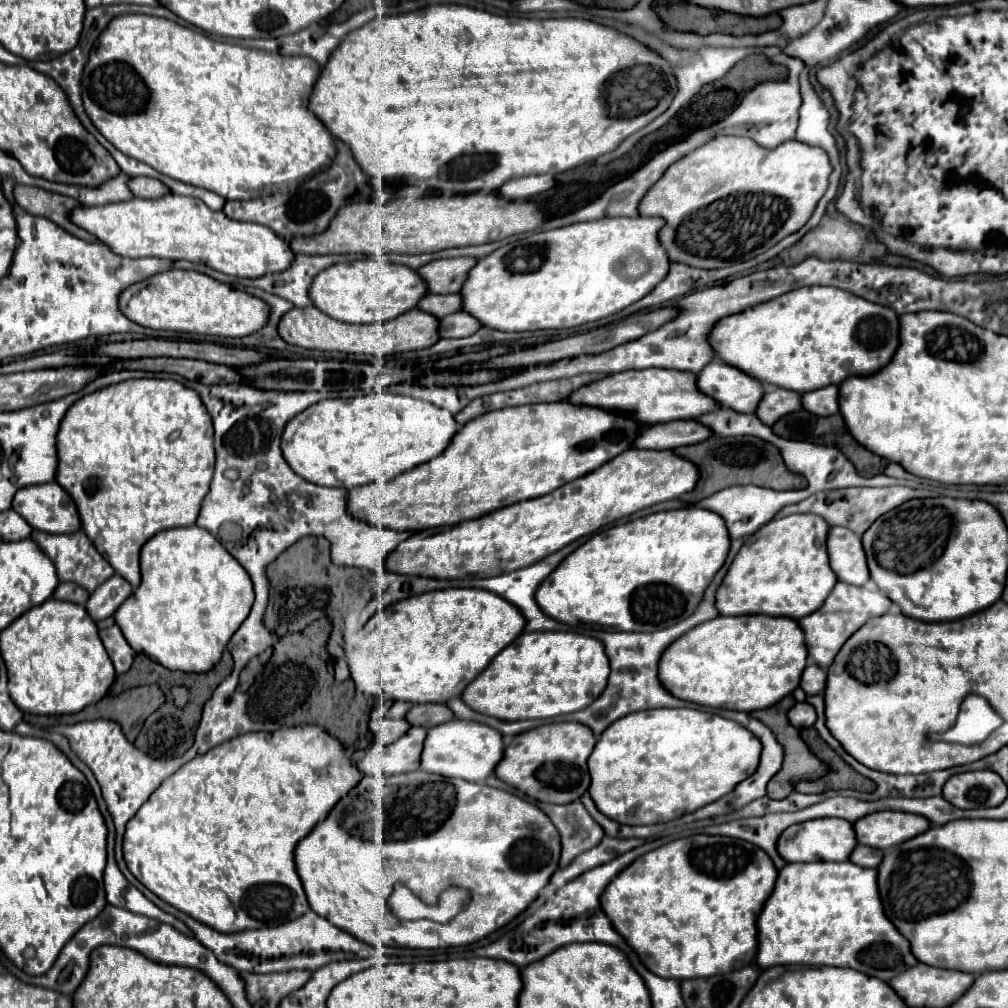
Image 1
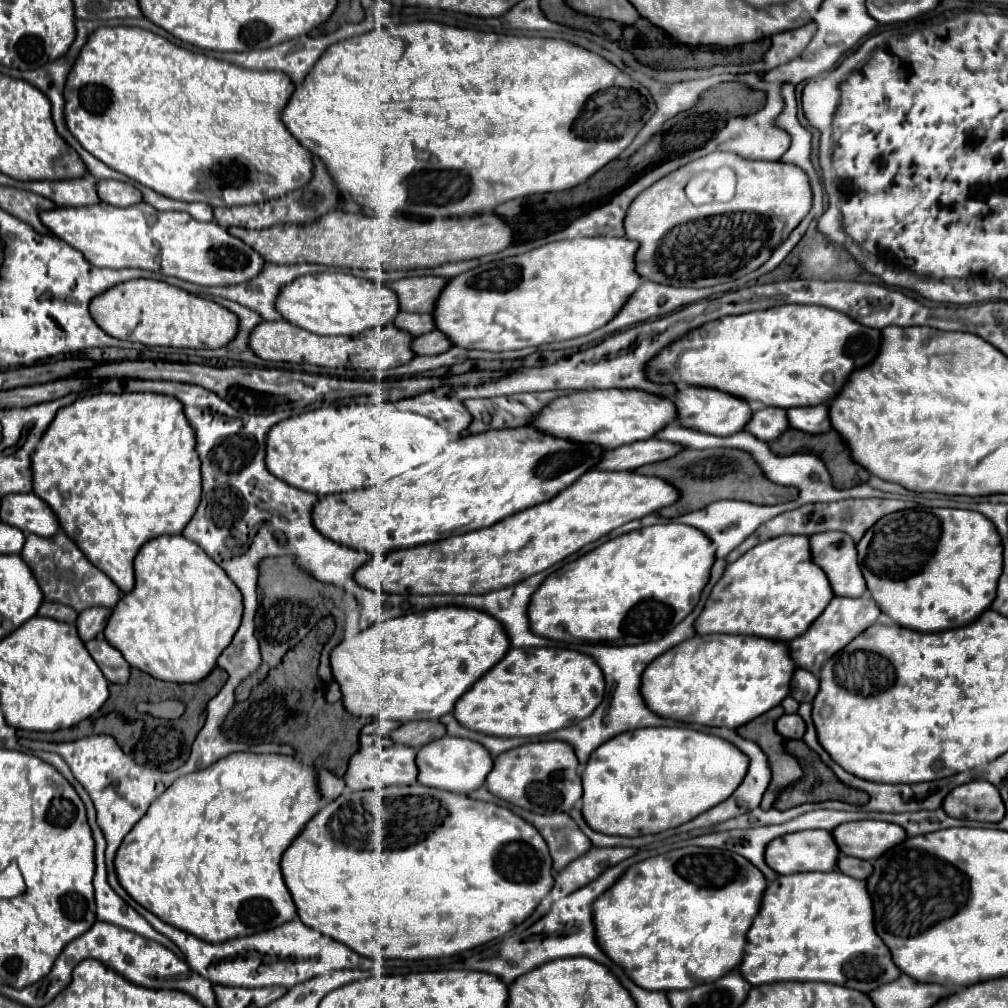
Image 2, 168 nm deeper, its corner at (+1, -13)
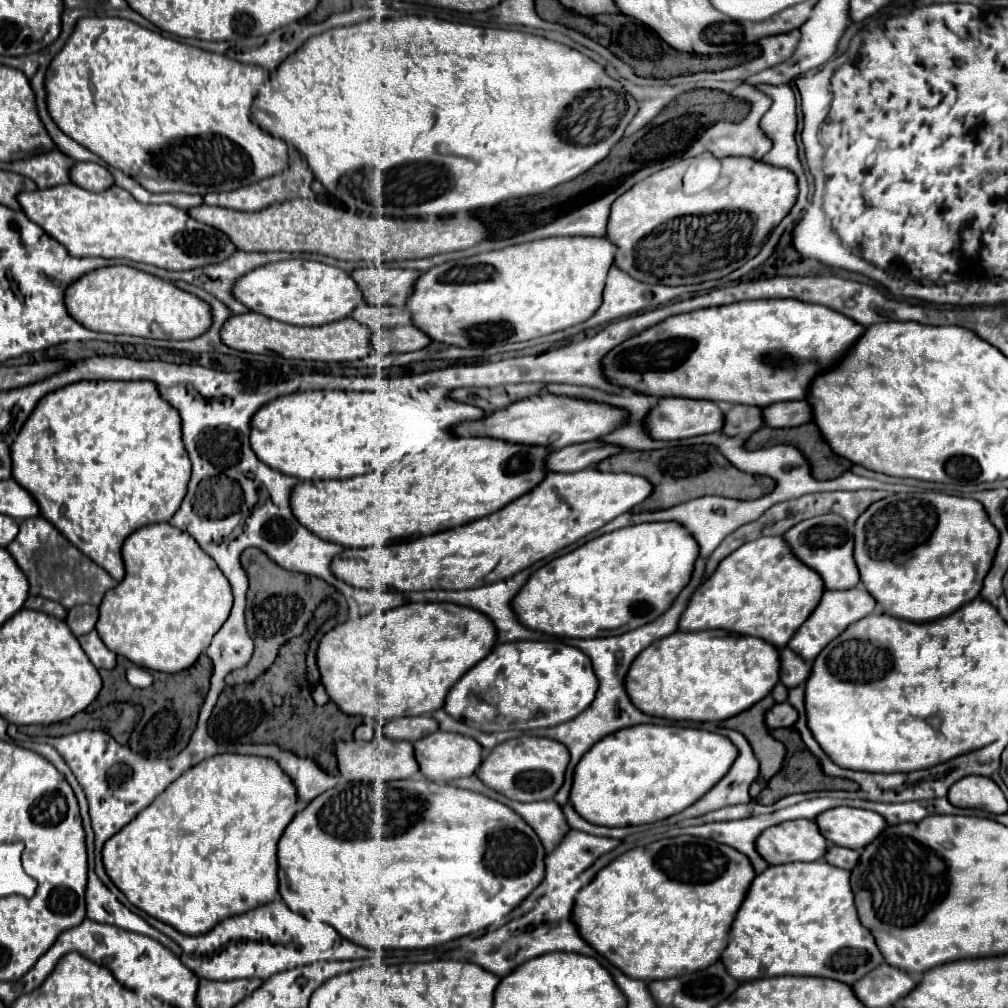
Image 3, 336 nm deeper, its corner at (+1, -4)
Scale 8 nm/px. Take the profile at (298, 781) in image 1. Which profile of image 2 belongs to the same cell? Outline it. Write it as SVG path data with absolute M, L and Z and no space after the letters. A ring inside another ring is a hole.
M236 752L230 754L216 764L212 764L208 770L200 770L188 776L182 776L160 796L160 800L155 800L148 808L146 814L140 819L140 824L132 828L132 832L124 838L124 844L116 852L116 874L124 890L146 910L154 912L160 920L194 934L200 940L206 942L224 942L232 940L236 936L248 936L256 932L266 932L268 928L276 928L280 924L286 924L288 920L294 920L296 914L296 904L284 884L282 870L280 870L280 860L286 848L294 842L294 838L304 830L308 820L312 820L314 814L322 810L326 802L320 800L320 792L316 792L316 766L302 760L300 756L286 756L286 754L254 754L254 752Z

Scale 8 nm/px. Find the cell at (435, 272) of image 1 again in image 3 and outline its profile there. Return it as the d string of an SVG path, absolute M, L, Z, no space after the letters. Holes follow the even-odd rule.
M364 267L352 271L352 279L360 287L360 293L370 305L376 307L402 307L418 275L418 271L386 267Z

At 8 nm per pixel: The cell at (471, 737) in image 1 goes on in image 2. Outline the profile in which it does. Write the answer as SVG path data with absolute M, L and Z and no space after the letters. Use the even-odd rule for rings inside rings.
M446 734L444 738L434 740L426 744L424 748L420 748L416 756L416 764L420 770L418 774L420 784L448 790L448 792L458 792L458 794L470 794L478 790L480 786L484 786L484 780L488 772L492 770L492 756L482 744L474 740L456 738L456 736Z

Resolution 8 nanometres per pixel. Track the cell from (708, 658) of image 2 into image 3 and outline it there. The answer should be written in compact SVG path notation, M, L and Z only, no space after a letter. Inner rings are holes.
M722 629L698 631L698 633L674 633L650 647L646 647L630 665L624 679L626 693L636 709L646 715L676 719L676 721L722 721L734 717L754 703L764 699L778 681L780 653L764 639L726 633Z

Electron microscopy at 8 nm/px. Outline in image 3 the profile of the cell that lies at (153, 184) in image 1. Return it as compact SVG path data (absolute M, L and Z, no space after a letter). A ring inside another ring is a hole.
M74 163L70 181L88 191L104 191L104 187L108 189L114 183L108 169L98 163Z

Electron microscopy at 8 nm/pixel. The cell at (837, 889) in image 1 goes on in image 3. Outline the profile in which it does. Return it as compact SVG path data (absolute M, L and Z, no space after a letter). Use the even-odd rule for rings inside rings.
M812 861L774 867L770 865L766 871L754 877L744 903L740 905L730 925L728 945L722 951L720 961L740 983L778 975L814 975L852 985L868 971L876 969L882 963L882 955L874 943L872 933L858 921L854 893L850 889L850 873L828 865L826 861Z

